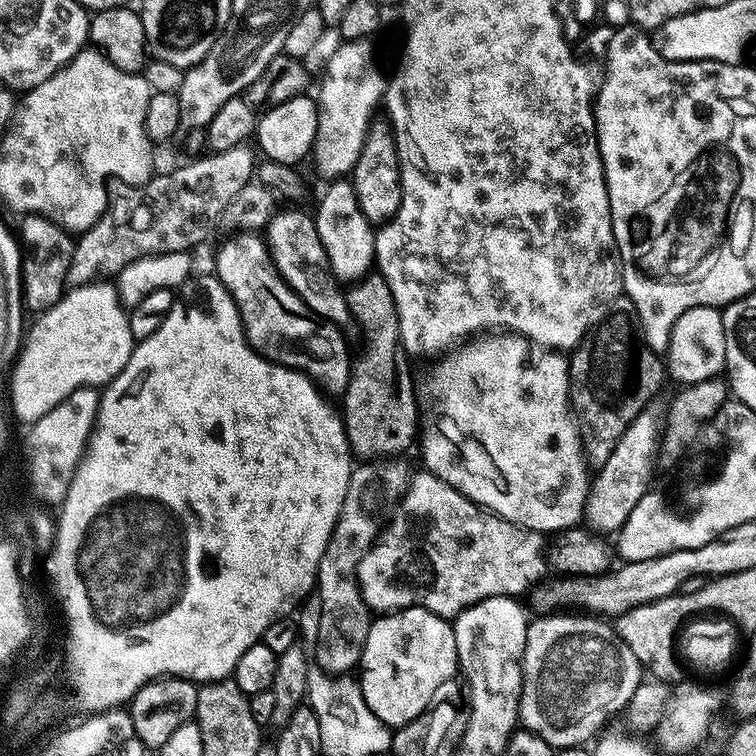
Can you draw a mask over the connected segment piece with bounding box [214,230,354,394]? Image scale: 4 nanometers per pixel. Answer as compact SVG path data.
M248 230L236 234L217 250L214 275L236 303L248 345L267 360L303 372L325 393L343 394L352 377L354 360L348 357L341 329L314 315L299 294L288 287L274 266L263 235Z

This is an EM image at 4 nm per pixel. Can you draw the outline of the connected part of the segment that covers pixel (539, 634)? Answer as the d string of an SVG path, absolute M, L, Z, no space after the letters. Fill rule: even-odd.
M584 615L540 616L528 625L526 650L520 666L522 686L519 723L527 731L538 734L538 738L545 740L554 750L587 745L587 740L591 741L611 716L619 712L621 715L627 709L642 679L642 669L638 658L634 658L634 650L622 642L615 627L609 623L603 624L606 623L603 619Z

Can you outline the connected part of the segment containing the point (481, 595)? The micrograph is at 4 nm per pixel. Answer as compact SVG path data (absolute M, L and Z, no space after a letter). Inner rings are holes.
M420 470L413 475L403 500L392 513L376 543L362 558L356 571L356 580L364 601L373 613L425 608L439 616L454 618L470 605L491 596L523 597L523 592L530 591L549 572L545 533L520 528L501 516L492 515L454 490L454 486L442 482L442 478L427 470Z

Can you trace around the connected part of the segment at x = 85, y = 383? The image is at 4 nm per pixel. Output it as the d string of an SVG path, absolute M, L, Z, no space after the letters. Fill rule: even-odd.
M93 282L69 287L57 304L39 313L33 320L36 321L33 322L28 336L26 332L23 337L22 347L10 372L10 387L12 386L10 412L12 416L16 415L24 426L38 422L42 414L50 414L50 410L54 410L58 402L74 394L74 390L108 385L124 369L134 347L128 312L121 304L116 285L112 282Z

